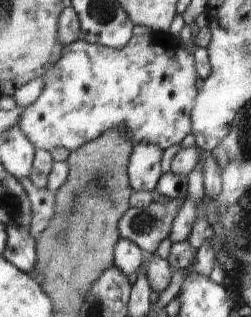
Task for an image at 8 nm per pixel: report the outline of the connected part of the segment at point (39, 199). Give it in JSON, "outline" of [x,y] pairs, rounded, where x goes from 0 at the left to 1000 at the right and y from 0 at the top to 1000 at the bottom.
{"outline":[[[80,562],[80,580],[112,606],[127,637],[127,713],[116,738],[135,751],[159,741],[223,675],[223,618],[191,593],[143,593],[116,562]]]}

